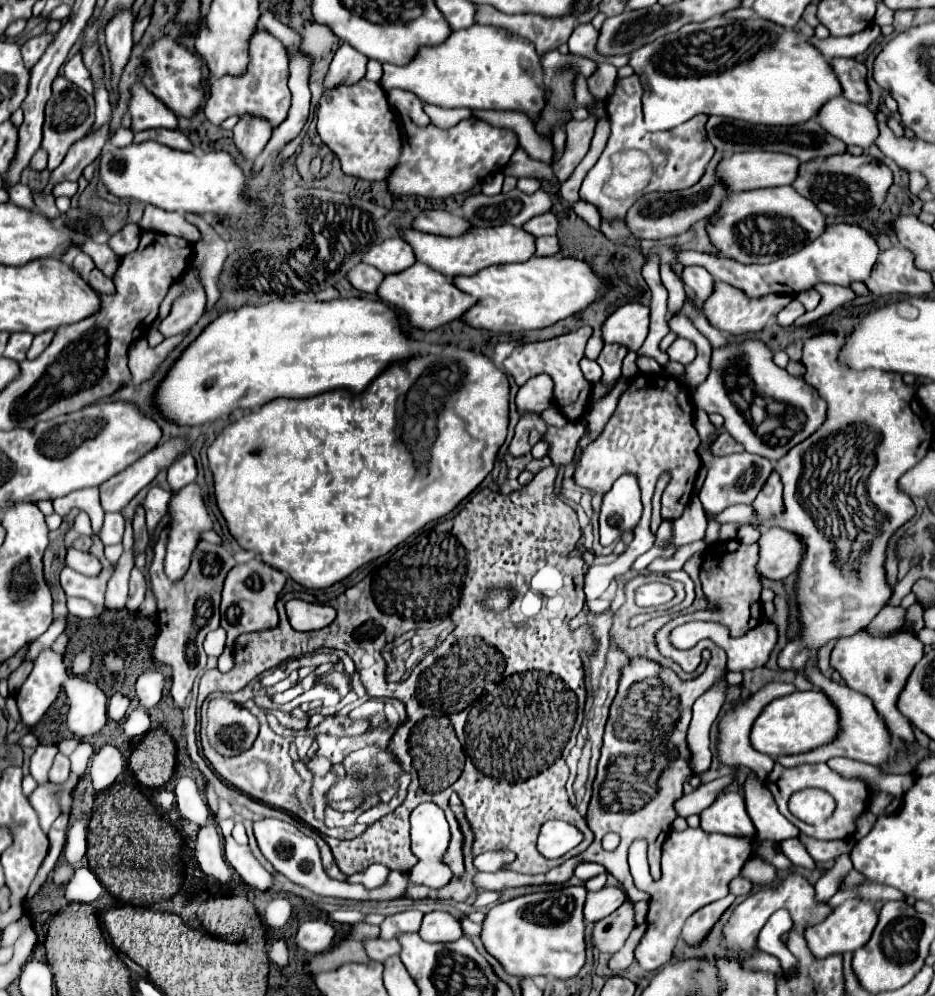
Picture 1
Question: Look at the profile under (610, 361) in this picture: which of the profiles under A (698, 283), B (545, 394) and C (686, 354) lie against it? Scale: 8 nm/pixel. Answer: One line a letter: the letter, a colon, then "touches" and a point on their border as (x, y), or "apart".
A: apart
B: apart
C: apart

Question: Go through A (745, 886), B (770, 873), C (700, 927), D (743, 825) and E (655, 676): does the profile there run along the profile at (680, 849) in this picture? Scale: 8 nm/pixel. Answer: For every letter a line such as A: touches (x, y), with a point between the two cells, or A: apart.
A: touches (730, 882)
B: touches (744, 862)
C: touches (699, 909)
D: touches (725, 833)
E: touches (660, 860)

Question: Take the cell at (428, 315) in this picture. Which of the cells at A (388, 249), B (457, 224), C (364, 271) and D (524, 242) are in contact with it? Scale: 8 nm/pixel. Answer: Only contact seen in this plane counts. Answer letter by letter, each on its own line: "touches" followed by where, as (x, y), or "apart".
A: touches (401, 271)
B: apart
C: touches (380, 283)
D: touches (434, 269)

